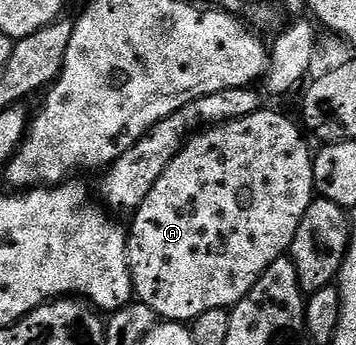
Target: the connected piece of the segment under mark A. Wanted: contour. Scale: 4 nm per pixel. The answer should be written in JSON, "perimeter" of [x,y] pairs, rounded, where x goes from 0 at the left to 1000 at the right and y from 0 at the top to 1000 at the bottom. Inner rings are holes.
{"perimeter":[[[744,313],[654,354],[621,354],[593,371],[565,374],[520,412],[500,452],[489,452],[489,464],[466,487],[466,499],[455,499],[433,545],[421,545],[421,568],[410,568],[410,580],[399,580],[393,600],[368,623],[371,655],[365,652],[360,667],[360,762],[379,861],[399,881],[410,881],[410,893],[430,899],[441,925],[537,939],[548,922],[567,916],[567,904],[640,899],[666,887],[697,855],[702,835],[725,823],[736,788],[747,788],[747,777],[758,777],[770,754],[801,745],[817,728],[826,672],[837,672],[837,649],[848,649],[848,626],[860,626],[860,603],[871,603],[888,562],[876,484],[882,446],[874,432],[865,438],[868,403],[857,380],[834,357],[831,365],[803,333],[772,330],[761,313]]]}

